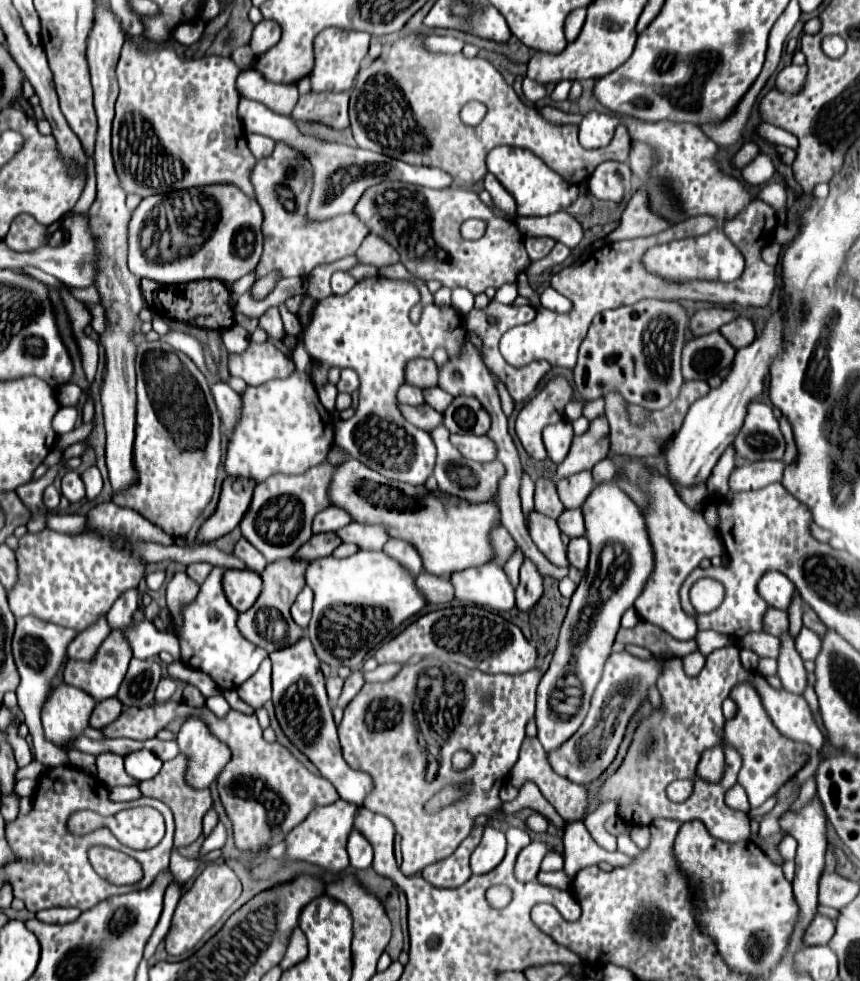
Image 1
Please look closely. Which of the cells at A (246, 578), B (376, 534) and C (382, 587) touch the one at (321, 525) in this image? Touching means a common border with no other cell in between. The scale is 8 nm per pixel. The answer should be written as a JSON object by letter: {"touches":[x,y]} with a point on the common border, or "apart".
{"A":"apart","B":{"touches":[343,526]},"C":"apart"}

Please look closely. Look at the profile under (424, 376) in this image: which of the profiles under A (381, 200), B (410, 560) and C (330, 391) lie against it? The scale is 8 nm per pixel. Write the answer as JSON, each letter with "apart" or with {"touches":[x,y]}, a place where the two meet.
{"A":"apart","B":"apart","C":"apart"}

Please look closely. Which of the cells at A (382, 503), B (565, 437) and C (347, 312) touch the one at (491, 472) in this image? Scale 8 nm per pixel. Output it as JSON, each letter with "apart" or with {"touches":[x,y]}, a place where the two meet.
{"A":{"touches":[464,497]},"B":"apart","C":{"touches":[436,452]}}

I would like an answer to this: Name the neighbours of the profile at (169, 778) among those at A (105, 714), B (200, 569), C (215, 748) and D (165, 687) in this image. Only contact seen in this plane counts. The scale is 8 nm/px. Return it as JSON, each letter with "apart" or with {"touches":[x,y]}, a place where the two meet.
{"A":"apart","B":"apart","C":{"touches":[186,777]},"D":"apart"}

